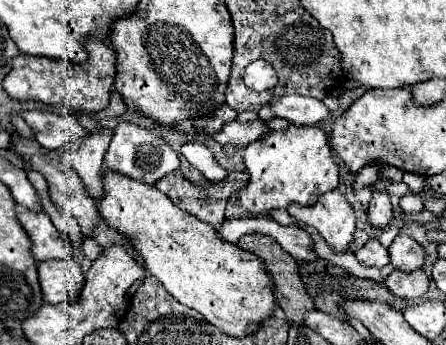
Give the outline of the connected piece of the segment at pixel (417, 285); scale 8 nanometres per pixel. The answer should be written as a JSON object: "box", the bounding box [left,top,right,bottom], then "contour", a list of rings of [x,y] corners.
{"box":[386,269,430,299],"contour":[[[396,269],[386,277],[386,287],[394,295],[404,299],[420,299],[428,291],[428,285],[430,285],[430,279],[424,273],[424,269],[418,269],[412,273],[404,273]]]}

